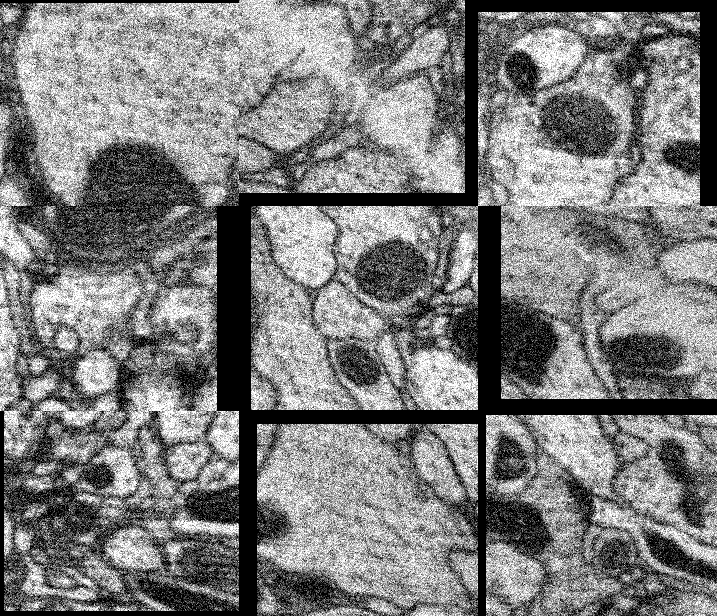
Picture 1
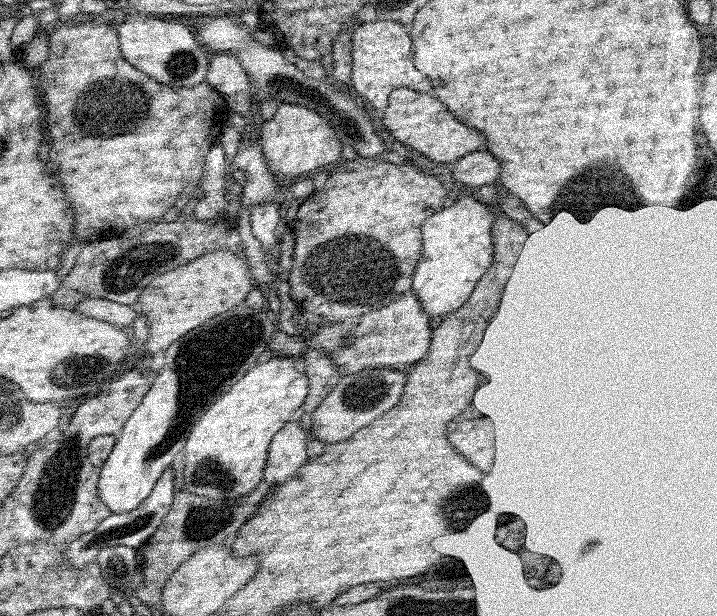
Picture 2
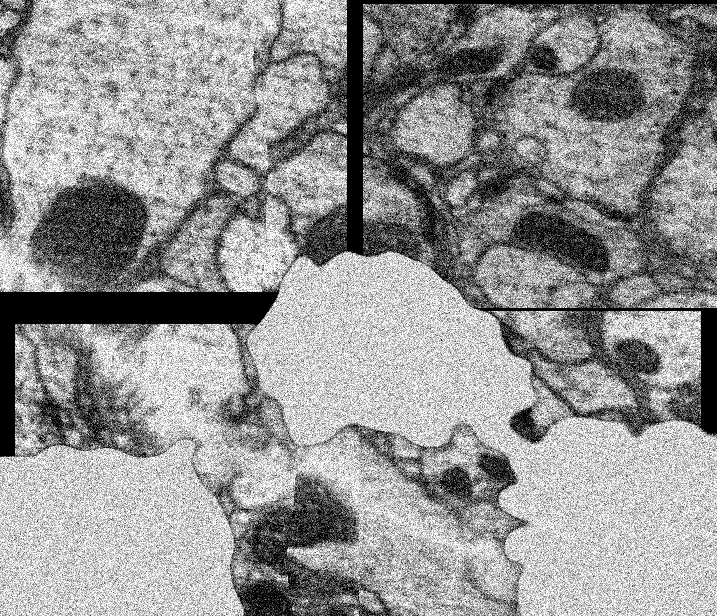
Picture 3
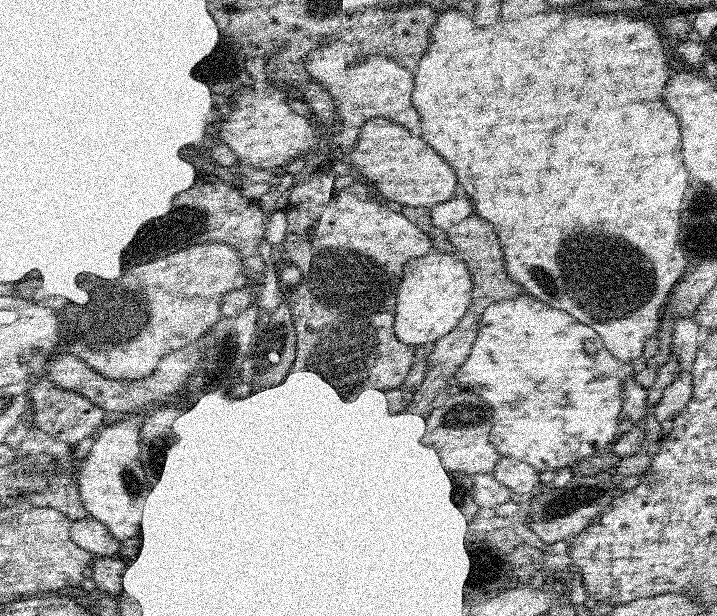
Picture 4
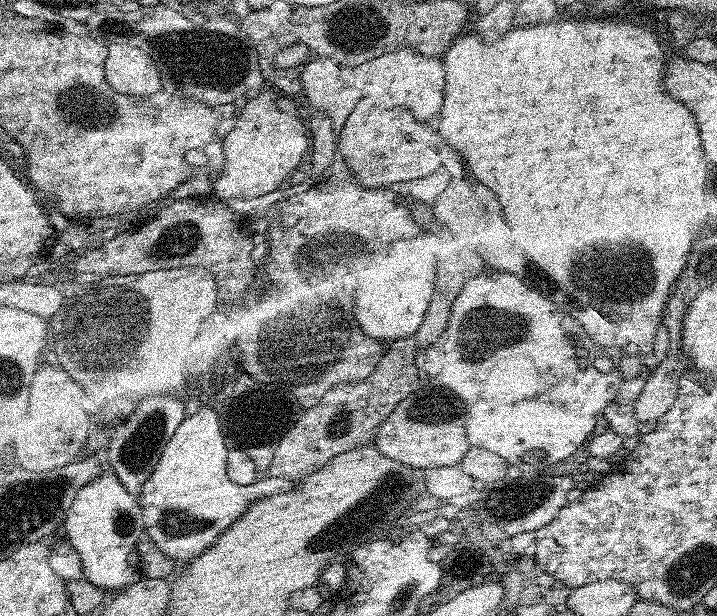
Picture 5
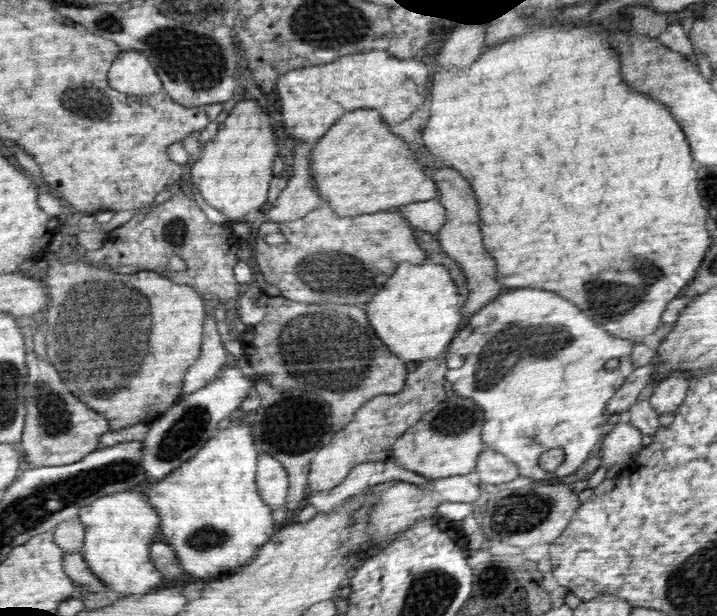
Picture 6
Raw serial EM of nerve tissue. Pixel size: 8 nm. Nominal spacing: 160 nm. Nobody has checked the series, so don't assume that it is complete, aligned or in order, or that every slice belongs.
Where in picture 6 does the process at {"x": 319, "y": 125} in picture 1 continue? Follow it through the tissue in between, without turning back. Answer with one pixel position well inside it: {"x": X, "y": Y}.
{"x": 361, "y": 169}

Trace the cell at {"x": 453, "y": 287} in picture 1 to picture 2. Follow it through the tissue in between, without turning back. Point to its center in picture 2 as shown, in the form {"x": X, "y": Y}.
{"x": 265, "y": 217}

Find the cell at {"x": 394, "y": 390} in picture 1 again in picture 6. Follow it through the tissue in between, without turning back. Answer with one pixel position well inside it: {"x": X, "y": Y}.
{"x": 369, "y": 436}

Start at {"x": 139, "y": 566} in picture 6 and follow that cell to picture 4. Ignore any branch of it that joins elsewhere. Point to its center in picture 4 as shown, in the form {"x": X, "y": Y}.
{"x": 114, "y": 490}

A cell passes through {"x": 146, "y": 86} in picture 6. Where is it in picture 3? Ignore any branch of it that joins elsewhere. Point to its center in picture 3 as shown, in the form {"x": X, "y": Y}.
{"x": 565, "y": 46}

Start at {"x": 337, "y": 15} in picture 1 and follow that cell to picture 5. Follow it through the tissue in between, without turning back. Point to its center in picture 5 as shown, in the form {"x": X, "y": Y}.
{"x": 335, "y": 83}

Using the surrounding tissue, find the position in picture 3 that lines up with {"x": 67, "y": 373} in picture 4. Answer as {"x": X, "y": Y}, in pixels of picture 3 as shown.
{"x": 617, "y": 379}

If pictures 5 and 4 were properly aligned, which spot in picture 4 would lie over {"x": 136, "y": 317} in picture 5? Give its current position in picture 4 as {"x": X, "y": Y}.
{"x": 138, "y": 308}

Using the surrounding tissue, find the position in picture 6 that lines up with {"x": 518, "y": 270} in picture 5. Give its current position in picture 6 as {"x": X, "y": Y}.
{"x": 554, "y": 285}

